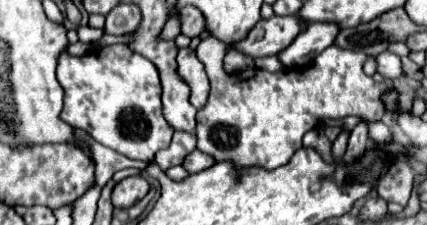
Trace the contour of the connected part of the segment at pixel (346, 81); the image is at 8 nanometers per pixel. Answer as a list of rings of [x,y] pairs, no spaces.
[[[214,36],[202,38],[202,42],[196,48],[196,54],[200,62],[206,66],[206,74],[210,78],[210,100],[196,114],[198,150],[212,156],[216,162],[230,160],[238,170],[252,166],[274,170],[286,164],[292,158],[292,154],[302,148],[302,136],[324,120],[338,120],[344,116],[362,116],[366,120],[380,120],[384,116],[380,94],[384,92],[386,84],[376,84],[370,76],[362,72],[362,66],[366,62],[366,54],[362,52],[328,46],[306,68],[280,72],[264,72],[260,68],[252,68],[238,74],[226,74],[222,70],[222,58],[226,52],[228,46],[222,40],[216,40]]]

